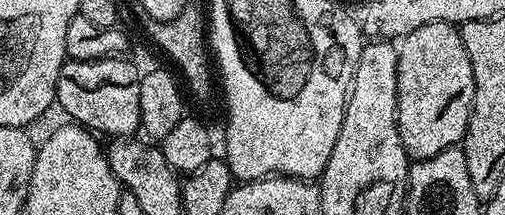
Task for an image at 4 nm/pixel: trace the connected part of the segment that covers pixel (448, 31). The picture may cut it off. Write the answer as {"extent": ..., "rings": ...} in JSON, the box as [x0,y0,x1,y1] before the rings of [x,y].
{"extent":[396,22,474,159],"rings":[[[429,22],[401,39],[396,68],[398,131],[411,159],[431,158],[466,137],[474,103],[474,77],[457,25]]]}

